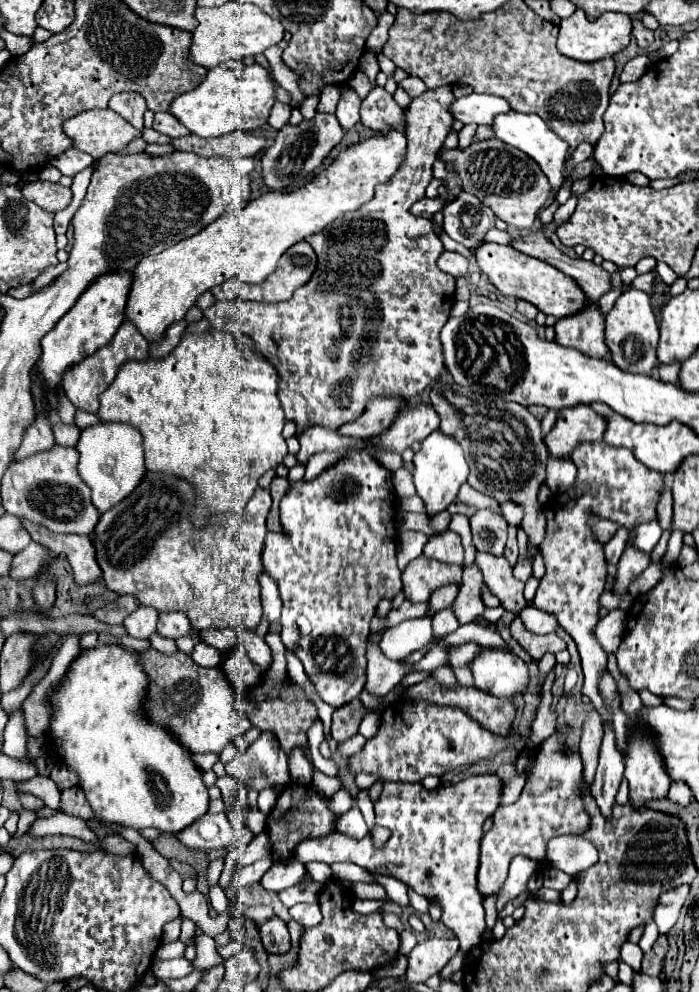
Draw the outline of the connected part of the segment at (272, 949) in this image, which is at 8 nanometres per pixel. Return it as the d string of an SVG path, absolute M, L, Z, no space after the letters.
M274 916L266 920L258 930L268 954L286 954L290 950L290 934L284 920Z

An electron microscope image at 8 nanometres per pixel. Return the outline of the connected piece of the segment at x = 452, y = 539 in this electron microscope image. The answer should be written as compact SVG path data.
M446 530L444 534L432 536L428 544L424 546L424 556L432 560L440 560L444 564L458 564L464 562L464 548L460 544L460 536L452 530Z

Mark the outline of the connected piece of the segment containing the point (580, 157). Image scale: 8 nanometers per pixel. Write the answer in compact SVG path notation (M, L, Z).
M580 144L578 148L576 148L576 152L574 152L574 156L572 156L572 162L568 162L566 164L566 170L570 172L576 164L580 164L580 162L584 162L584 160L590 160L592 158L592 146L590 144Z

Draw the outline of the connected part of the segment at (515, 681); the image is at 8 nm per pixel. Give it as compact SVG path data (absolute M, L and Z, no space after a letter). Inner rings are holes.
M484 648L470 662L474 688L496 698L514 698L528 684L526 664L504 648Z

